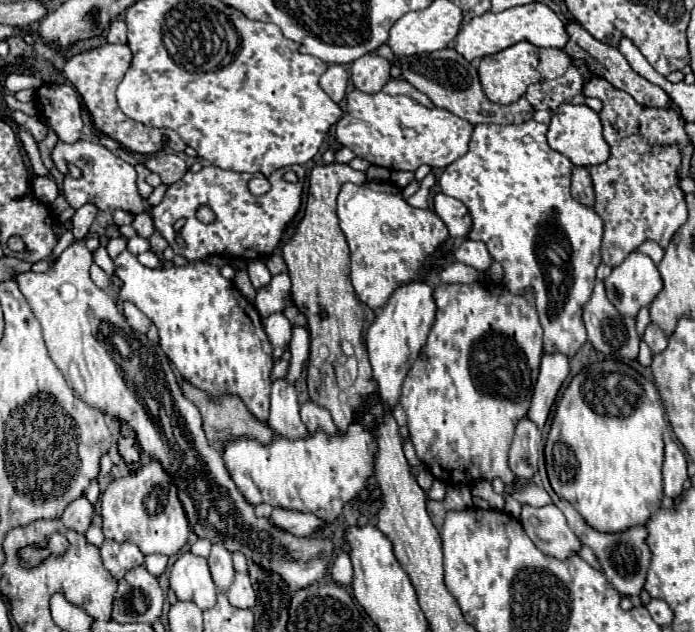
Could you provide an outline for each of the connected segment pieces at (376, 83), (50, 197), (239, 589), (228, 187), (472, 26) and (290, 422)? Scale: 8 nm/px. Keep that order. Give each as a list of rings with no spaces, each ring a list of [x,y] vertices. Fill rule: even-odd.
[[[371,53],[363,55],[351,65],[353,85],[361,93],[369,93],[369,95],[379,93],[383,85],[389,81],[389,71],[391,71],[391,65],[387,59]]]
[[[37,177],[33,183],[33,195],[37,201],[41,201],[43,205],[51,205],[57,199],[57,187],[53,183],[53,179],[49,177]]]
[[[235,573],[235,581],[231,583],[231,587],[225,591],[225,597],[229,599],[229,603],[233,607],[239,607],[239,609],[253,609],[255,605],[255,591],[253,591],[253,585],[249,581],[249,575],[247,573]]]
[[[215,165],[203,167],[199,173],[187,171],[181,181],[167,187],[165,199],[151,211],[153,223],[173,251],[189,261],[203,259],[205,255],[223,255],[229,259],[263,259],[279,245],[287,223],[299,211],[303,179],[305,169],[301,165],[277,169],[269,177],[271,189],[257,197],[247,189],[247,173],[225,171]],[[287,171],[295,171],[299,181],[285,181],[283,175]],[[203,205],[213,209],[213,223],[203,223],[197,219],[197,209]]]
[[[529,3],[529,5],[505,9],[501,13],[487,11],[479,17],[473,17],[467,25],[461,27],[459,35],[455,37],[453,49],[457,49],[457,53],[461,53],[461,57],[465,57],[467,61],[473,61],[473,59],[481,59],[481,57],[499,53],[499,51],[503,51],[503,49],[519,43],[519,41],[529,41],[537,47],[561,49],[569,41],[569,37],[565,33],[561,15],[557,15],[555,11],[551,11],[543,3]]]
[[[277,379],[271,387],[271,409],[267,425],[287,439],[299,439],[309,435],[307,427],[299,417],[295,387],[285,379]]]

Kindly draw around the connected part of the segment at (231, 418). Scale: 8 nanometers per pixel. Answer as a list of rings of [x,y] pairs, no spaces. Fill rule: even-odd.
[[[179,381],[179,387],[181,391],[185,393],[185,397],[201,411],[201,417],[203,417],[203,429],[205,429],[205,435],[209,439],[209,443],[225,443],[225,435],[231,437],[231,439],[239,439],[239,437],[247,437],[247,439],[255,439],[259,443],[271,443],[273,439],[273,431],[265,425],[265,423],[259,423],[257,419],[253,419],[245,407],[245,403],[237,397],[237,395],[221,395],[221,397],[213,397],[213,395],[207,395],[203,391],[199,391],[197,387],[193,387],[191,383],[187,381]]]

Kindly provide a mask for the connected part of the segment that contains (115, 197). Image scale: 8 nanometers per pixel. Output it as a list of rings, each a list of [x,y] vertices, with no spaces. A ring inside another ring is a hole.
[[[79,139],[77,143],[65,143],[65,141],[57,141],[51,159],[55,163],[55,167],[65,175],[65,199],[73,209],[79,209],[81,205],[97,205],[97,209],[101,211],[115,211],[115,209],[125,209],[131,213],[141,213],[147,207],[147,201],[139,197],[137,191],[137,173],[133,169],[133,165],[129,165],[127,161],[123,161],[121,157],[117,157],[113,151],[105,149],[99,143],[93,143],[89,139]],[[67,163],[77,165],[83,171],[83,177],[79,181],[71,179],[67,175]]]

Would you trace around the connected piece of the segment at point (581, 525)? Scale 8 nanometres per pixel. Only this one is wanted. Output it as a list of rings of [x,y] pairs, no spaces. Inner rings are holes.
[[[559,499],[557,507],[565,515],[565,519],[567,519],[569,527],[573,529],[573,533],[581,539],[581,543],[589,545],[595,551],[595,555],[601,561],[603,573],[607,575],[611,587],[615,587],[621,595],[639,595],[639,591],[643,589],[643,583],[645,583],[647,567],[649,567],[649,551],[647,551],[647,545],[643,543],[643,539],[647,535],[645,527],[631,527],[631,529],[621,531],[621,533],[601,533],[601,531],[589,527],[585,523],[585,519],[575,511],[575,507],[569,501]],[[615,553],[619,553],[619,557]]]

